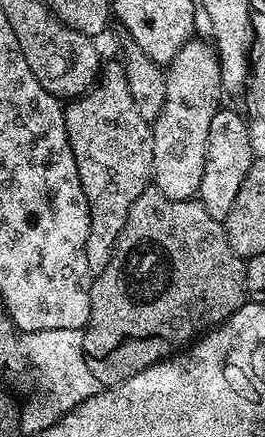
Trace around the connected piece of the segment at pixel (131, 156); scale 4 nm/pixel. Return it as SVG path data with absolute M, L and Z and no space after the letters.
M119 62L104 63L95 85L82 96L77 96L70 101L64 107L63 117L69 146L77 162L77 174L81 178L81 186L85 190L85 198L89 206L89 238L85 238L85 258L89 262L89 270L92 274L98 274L101 270L105 270L105 266L109 266L109 258L125 226L125 218L129 218L129 206L133 206L133 202L137 202L139 195L146 192L152 183L151 124L145 118L141 118L137 105L133 102L133 94L129 94L129 82L125 82L125 70Z

